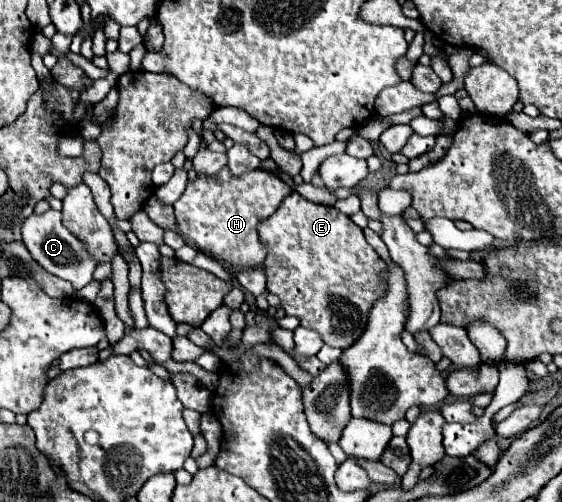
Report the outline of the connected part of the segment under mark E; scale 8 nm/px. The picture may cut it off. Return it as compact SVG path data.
M295 191L269 219L259 223L257 231L267 249L263 261L267 291L281 299L285 313L297 317L303 327L319 331L331 347L353 345L377 299L377 273L385 265L365 241L363 231L339 209L311 203Z

